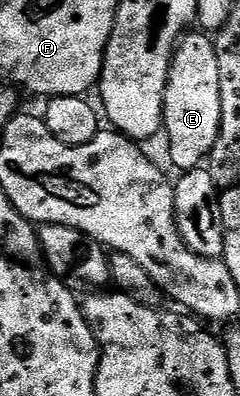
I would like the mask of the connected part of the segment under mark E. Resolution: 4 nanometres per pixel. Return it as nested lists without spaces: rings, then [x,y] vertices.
[[[188,32],[171,58],[163,97],[163,131],[170,141],[171,166],[179,172],[200,169],[210,159],[221,128],[221,75],[214,41],[206,33]]]

